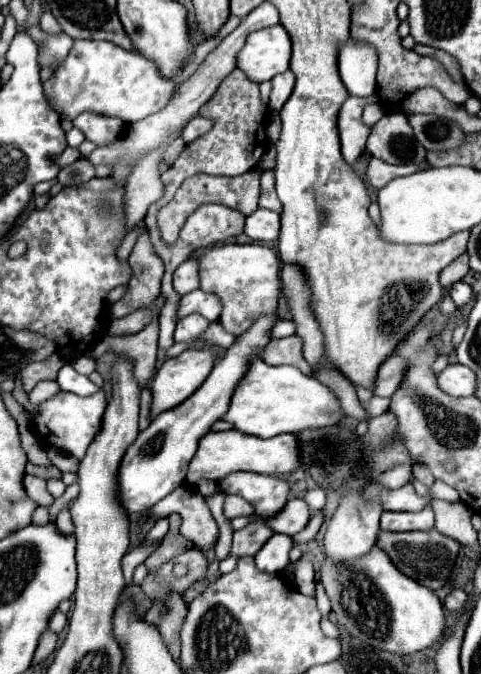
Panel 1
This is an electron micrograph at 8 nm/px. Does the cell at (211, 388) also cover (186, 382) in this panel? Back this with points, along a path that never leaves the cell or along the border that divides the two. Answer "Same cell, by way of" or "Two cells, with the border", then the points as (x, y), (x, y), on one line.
Two cells, with the border (161, 413), (174, 409), (174, 407), (178, 407), (180, 403), (189, 399), (190, 395), (193, 395), (202, 386), (202, 383), (206, 381), (215, 364)

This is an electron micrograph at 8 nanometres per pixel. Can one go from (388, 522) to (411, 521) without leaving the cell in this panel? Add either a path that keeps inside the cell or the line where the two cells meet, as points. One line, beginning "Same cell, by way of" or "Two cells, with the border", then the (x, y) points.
Same cell, by way of (397, 518)

